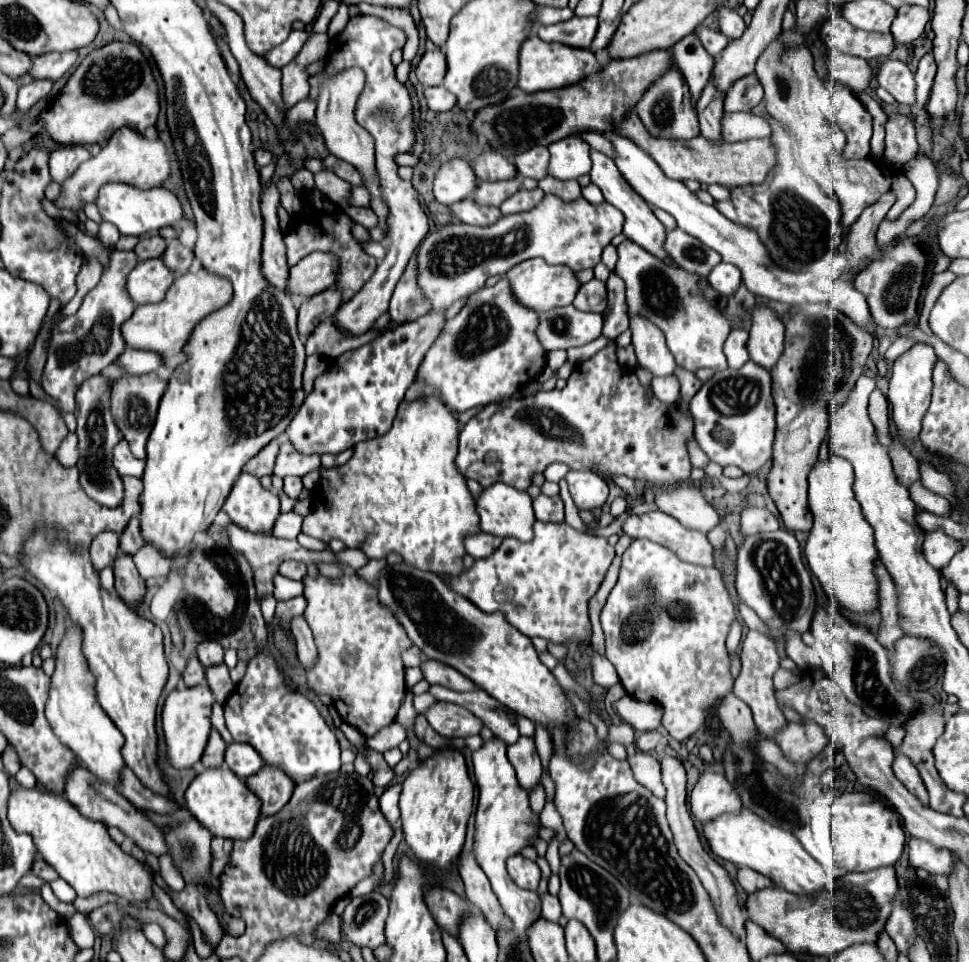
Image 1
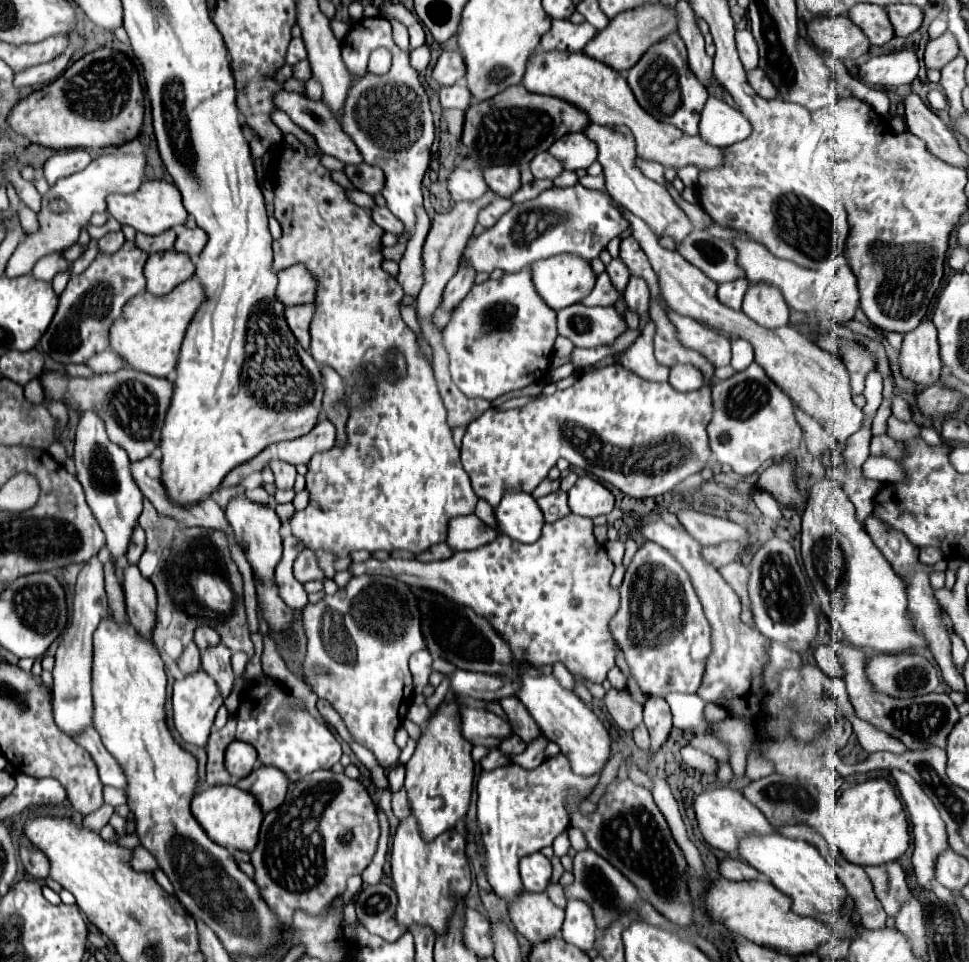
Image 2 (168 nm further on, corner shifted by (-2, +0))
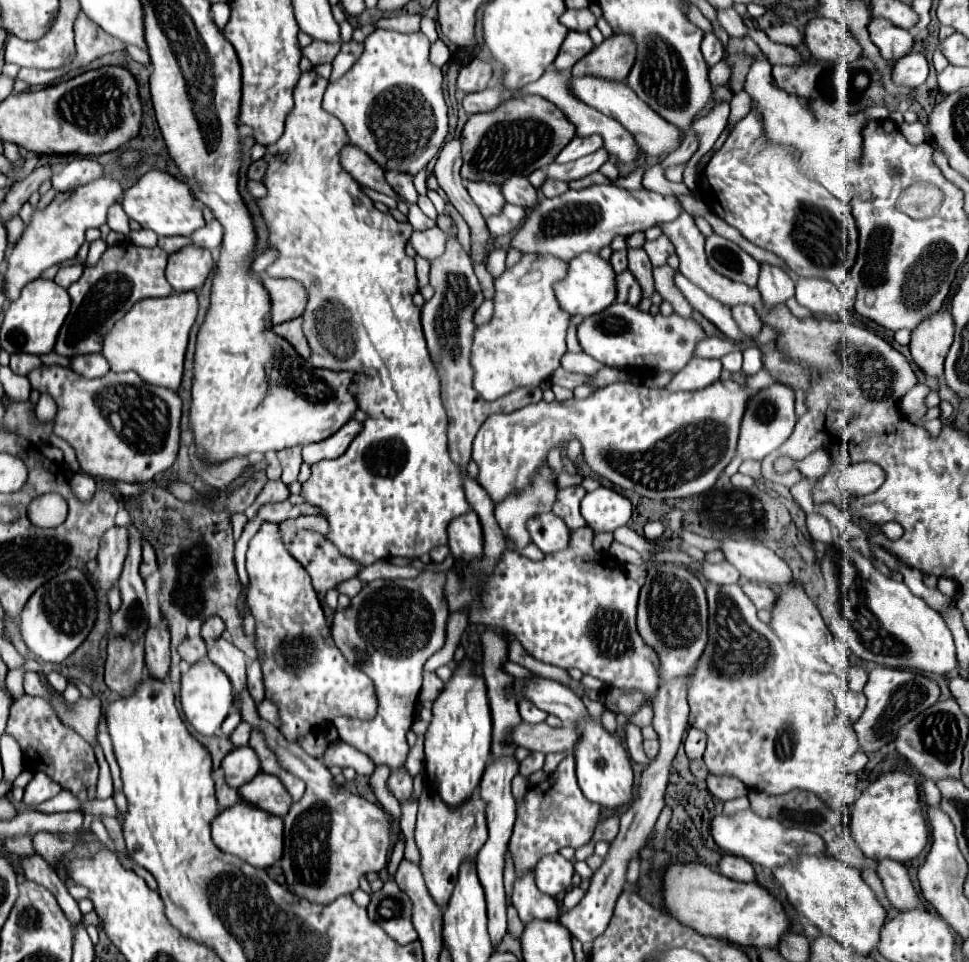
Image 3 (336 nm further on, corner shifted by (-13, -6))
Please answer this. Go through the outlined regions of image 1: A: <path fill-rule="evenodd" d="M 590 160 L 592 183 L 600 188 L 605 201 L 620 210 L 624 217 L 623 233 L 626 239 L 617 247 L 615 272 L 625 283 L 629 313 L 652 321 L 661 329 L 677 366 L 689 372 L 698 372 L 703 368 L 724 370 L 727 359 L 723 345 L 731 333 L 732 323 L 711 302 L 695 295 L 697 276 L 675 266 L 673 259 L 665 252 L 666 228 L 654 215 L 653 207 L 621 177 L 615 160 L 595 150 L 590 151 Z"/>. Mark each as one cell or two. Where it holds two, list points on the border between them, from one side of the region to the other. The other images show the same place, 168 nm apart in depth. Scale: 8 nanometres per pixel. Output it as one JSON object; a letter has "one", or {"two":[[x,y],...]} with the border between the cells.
{"A":{"two":[[626,238],[633,240],[657,258],[674,266]]}}

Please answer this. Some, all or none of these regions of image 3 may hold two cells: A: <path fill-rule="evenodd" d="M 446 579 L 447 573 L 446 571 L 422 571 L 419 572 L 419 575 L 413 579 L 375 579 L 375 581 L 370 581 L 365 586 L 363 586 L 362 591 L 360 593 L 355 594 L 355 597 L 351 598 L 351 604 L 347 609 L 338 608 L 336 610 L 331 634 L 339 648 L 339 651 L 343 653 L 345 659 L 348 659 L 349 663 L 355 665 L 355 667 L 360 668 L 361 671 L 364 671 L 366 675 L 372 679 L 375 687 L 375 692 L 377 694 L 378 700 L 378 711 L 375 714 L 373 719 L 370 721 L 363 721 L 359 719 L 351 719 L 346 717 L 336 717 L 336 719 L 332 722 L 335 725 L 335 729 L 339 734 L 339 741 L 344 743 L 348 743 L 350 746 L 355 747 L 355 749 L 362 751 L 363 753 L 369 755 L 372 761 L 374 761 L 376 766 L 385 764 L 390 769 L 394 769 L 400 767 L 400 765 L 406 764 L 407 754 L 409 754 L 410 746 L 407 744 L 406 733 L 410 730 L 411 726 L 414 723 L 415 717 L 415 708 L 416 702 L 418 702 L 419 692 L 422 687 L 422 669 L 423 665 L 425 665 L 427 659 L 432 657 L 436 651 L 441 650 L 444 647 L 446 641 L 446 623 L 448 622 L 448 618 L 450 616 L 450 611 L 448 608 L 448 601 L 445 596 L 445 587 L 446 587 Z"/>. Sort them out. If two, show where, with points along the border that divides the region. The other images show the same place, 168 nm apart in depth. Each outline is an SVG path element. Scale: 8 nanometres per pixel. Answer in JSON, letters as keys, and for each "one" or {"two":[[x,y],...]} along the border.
{"A":"one"}

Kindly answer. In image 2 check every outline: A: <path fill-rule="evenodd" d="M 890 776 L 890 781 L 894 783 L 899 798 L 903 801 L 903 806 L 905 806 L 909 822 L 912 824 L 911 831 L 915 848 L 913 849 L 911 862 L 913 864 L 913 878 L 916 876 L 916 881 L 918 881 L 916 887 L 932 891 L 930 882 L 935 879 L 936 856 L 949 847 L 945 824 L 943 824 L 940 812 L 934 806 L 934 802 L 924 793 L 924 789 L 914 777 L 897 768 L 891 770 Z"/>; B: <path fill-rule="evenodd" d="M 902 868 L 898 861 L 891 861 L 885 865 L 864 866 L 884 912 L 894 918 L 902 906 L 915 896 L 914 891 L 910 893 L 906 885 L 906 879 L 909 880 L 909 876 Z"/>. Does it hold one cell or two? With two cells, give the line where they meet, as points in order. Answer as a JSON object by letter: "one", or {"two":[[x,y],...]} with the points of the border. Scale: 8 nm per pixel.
{"A":"one","B":"one"}

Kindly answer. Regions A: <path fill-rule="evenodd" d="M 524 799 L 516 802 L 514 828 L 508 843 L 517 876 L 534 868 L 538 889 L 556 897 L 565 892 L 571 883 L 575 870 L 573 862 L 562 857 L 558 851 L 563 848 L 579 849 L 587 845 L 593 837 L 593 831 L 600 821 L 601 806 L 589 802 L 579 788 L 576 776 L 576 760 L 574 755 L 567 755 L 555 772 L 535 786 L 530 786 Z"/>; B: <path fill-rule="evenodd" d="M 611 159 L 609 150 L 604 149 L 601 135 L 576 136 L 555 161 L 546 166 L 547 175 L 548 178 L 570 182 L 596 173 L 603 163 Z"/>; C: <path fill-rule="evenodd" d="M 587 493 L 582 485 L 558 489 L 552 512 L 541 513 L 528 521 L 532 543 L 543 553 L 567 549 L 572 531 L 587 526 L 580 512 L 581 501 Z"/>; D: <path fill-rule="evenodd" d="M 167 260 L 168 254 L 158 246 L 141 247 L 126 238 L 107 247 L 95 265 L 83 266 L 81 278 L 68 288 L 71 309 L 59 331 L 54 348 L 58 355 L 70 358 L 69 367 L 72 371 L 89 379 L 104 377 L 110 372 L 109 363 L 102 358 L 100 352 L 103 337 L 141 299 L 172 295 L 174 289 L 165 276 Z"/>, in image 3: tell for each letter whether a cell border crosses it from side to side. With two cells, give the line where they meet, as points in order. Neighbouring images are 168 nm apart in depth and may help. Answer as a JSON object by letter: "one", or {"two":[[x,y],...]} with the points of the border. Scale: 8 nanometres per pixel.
{"A":{"two":[[557,852],[546,854],[534,867]]},"B":{"two":[[603,148],[598,148],[566,163],[554,162]]},"C":{"two":[[552,512],[564,522],[571,532]]},"D":{"two":[[100,352],[74,354],[69,357]]}}

